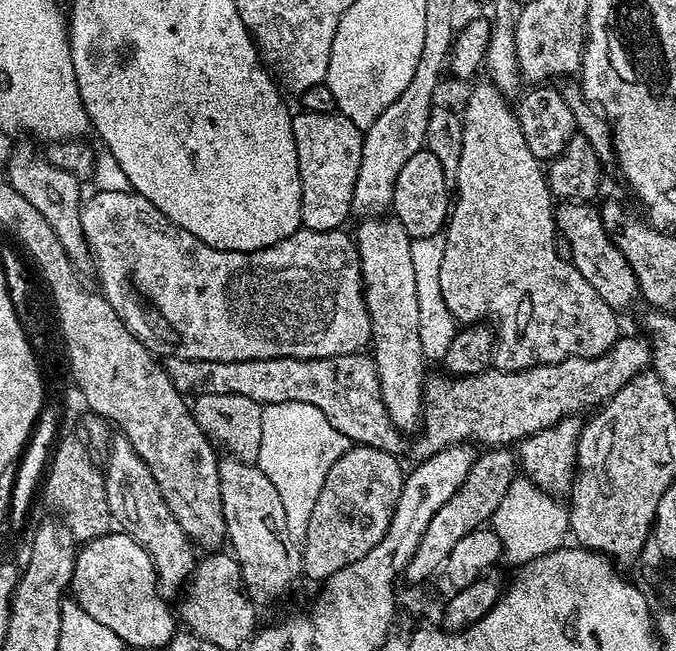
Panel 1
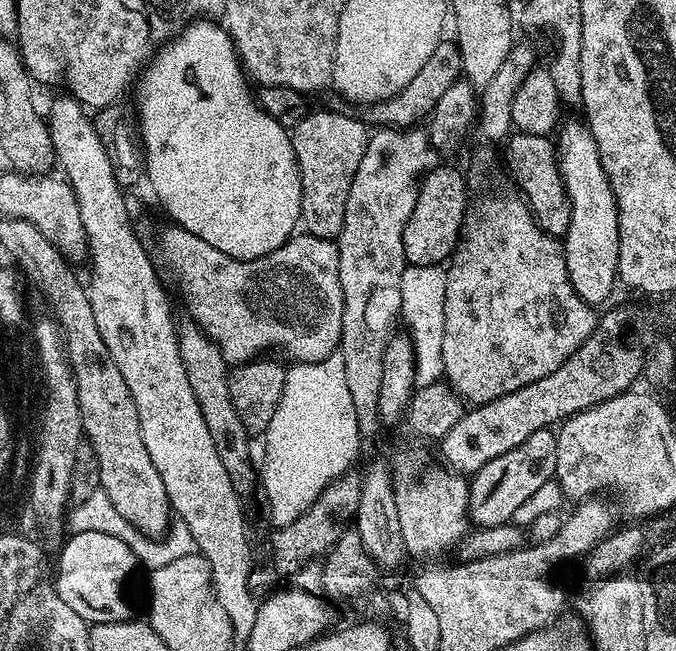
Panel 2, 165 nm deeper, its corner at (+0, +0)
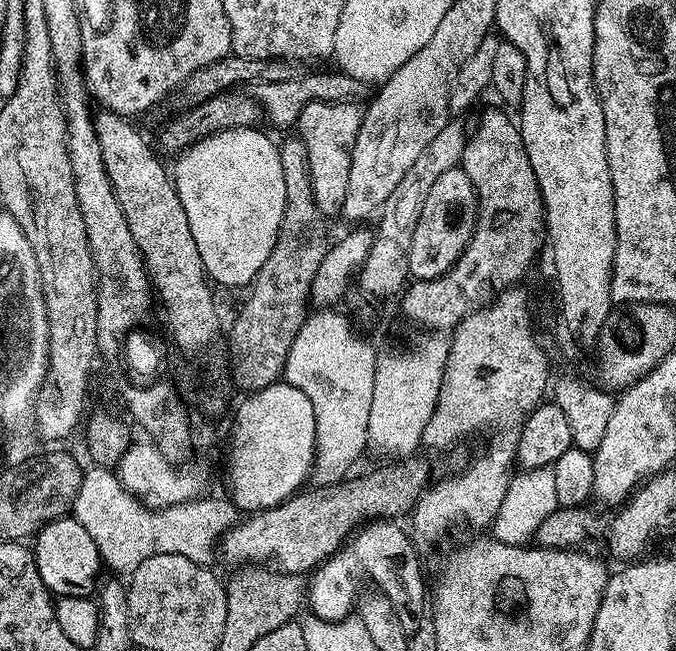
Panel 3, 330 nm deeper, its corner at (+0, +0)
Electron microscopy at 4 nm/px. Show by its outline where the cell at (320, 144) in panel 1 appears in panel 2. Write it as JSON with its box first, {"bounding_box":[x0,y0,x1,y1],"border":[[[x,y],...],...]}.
{"bounding_box":[290,110,369,240],"border":[[[312,110],[291,128],[290,135],[302,182],[300,218],[303,231],[309,236],[336,240],[342,234],[342,222],[346,218],[350,182],[354,182],[354,174],[358,174],[362,154],[366,154],[369,129],[363,120],[348,112]]]}

